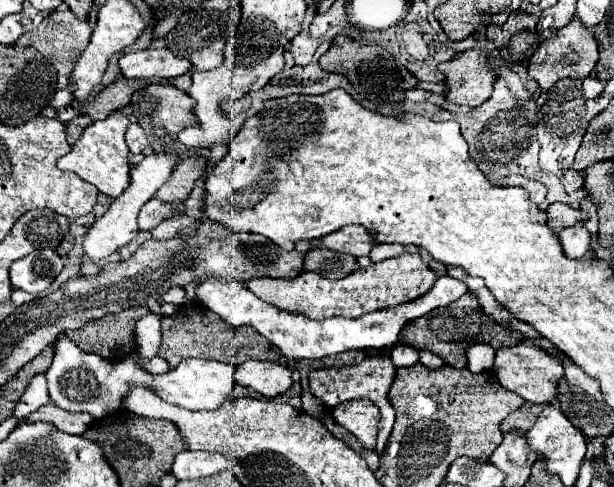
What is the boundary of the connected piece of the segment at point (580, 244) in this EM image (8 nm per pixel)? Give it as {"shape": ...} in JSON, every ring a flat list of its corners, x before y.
{"shape":[[578,223,574,227,564,227,558,233,560,245,564,249,564,255,568,259,582,259,588,253,588,243,590,243,590,233]]}

